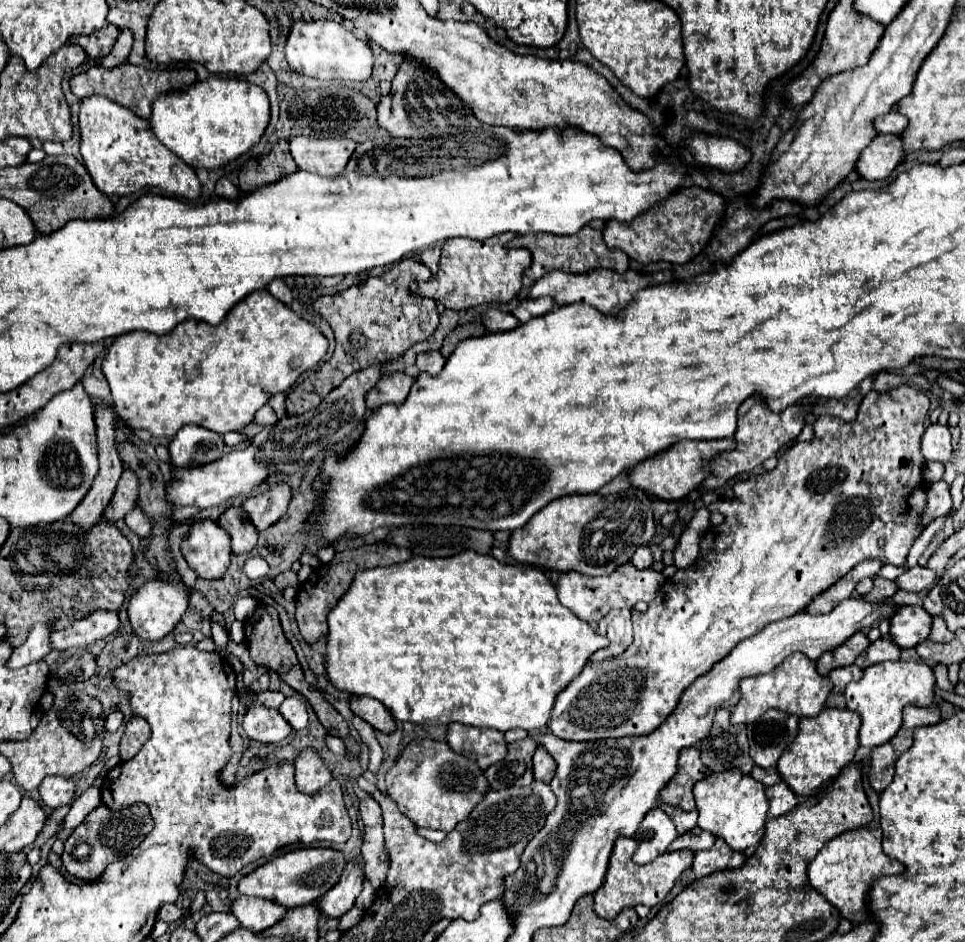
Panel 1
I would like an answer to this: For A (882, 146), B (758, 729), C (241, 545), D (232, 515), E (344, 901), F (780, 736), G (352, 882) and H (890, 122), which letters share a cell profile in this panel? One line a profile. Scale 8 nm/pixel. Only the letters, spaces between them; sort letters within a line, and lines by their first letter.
A
B F
C D
E G
H

